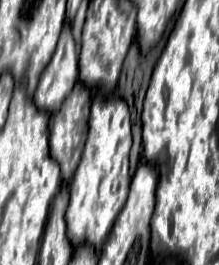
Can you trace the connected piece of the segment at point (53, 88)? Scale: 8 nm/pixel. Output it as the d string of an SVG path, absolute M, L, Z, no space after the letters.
M63 25L63 31L57 41L57 49L41 73L37 91L35 91L35 105L41 111L55 113L63 99L69 95L77 81L77 45L71 35L71 25Z

